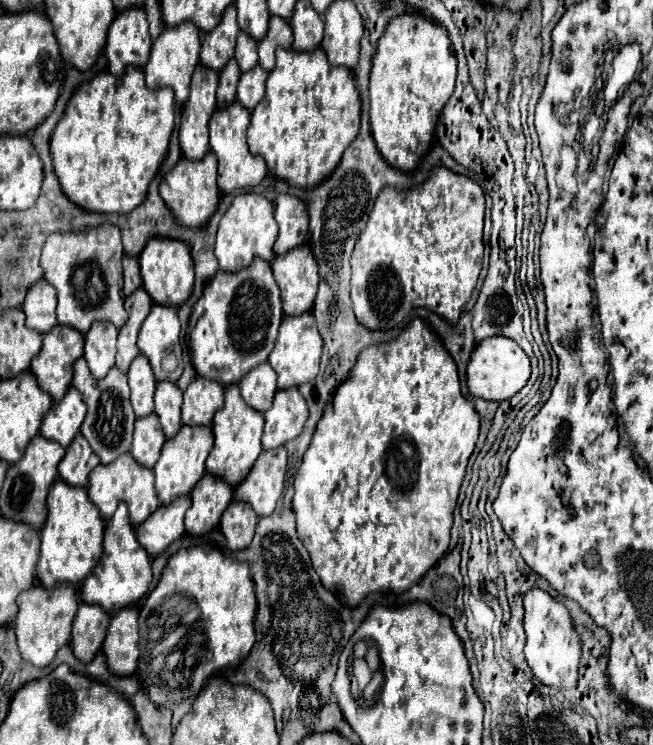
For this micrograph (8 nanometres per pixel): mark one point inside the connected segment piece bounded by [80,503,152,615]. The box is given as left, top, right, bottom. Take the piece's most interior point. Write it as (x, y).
(122, 577)

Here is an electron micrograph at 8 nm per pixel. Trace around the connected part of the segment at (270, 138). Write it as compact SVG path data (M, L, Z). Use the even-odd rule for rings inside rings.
M322 47L302 53L294 49L276 51L276 67L268 75L266 95L252 111L252 121L248 127L250 151L254 155L262 155L266 159L268 169L276 177L284 179L292 187L308 189L320 185L336 169L346 147L358 135L358 129L360 129L360 97L350 69L330 67Z

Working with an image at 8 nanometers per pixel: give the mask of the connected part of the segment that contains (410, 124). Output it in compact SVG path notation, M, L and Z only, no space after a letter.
M422 15L392 19L380 37L370 71L370 127L378 151L390 167L408 173L428 153L440 111L454 91L456 53L444 31Z

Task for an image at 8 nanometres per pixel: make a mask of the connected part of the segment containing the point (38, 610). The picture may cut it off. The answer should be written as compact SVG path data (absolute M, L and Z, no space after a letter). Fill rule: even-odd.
M36 585L24 593L20 593L18 599L18 615L14 619L16 627L16 637L18 637L18 647L22 657L36 665L36 667L48 667L60 647L70 643L70 631L72 631L72 621L78 611L78 595L76 587L48 587Z

